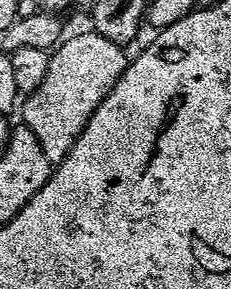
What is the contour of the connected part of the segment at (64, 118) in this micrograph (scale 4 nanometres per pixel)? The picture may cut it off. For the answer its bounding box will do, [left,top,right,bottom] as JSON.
[21,31,129,163]

